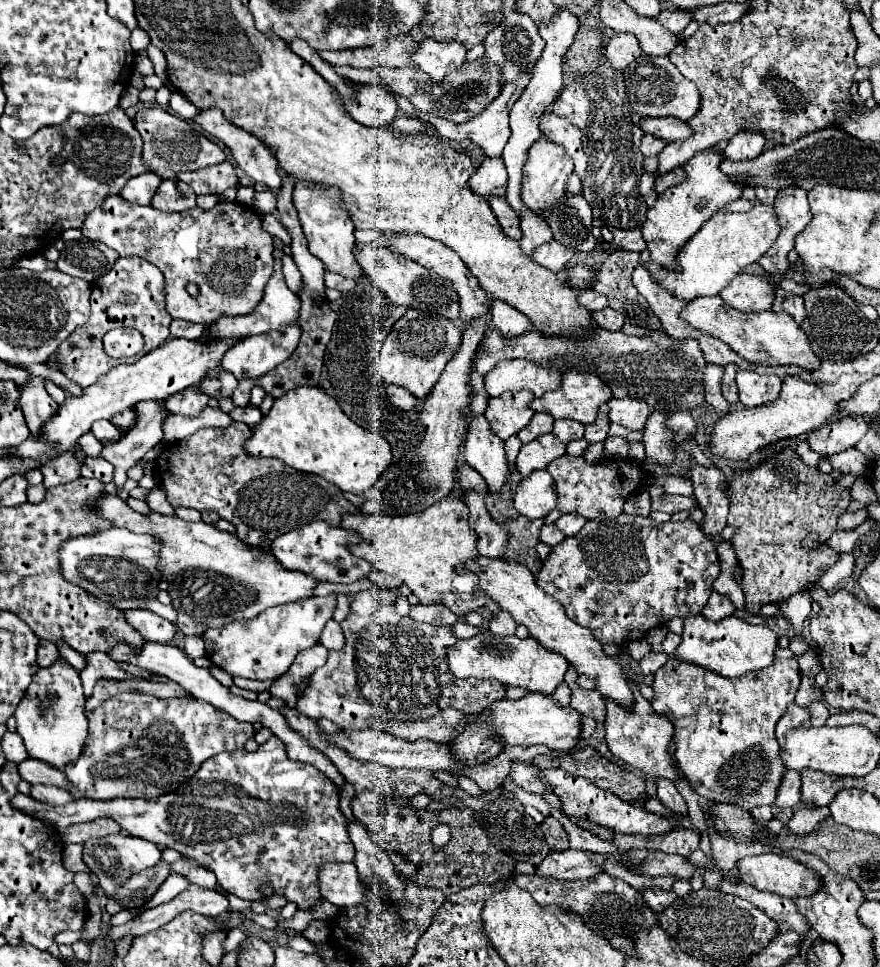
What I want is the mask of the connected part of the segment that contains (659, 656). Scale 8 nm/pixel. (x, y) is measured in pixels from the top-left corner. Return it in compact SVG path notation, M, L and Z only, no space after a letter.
M650 652L646 654L638 664L640 664L640 670L642 674L656 674L656 670L660 670L668 660L668 654L666 652Z

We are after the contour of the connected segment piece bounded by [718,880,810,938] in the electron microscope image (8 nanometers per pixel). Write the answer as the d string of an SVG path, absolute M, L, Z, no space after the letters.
M722 880L718 890L726 892L726 894L742 896L748 902L752 902L754 906L758 906L760 910L764 910L770 918L774 918L778 922L780 932L792 930L796 934L802 934L802 938L806 938L810 932L810 924L806 922L806 916L802 916L802 912L796 908L794 900L790 900L790 898L782 898L782 896L770 894L770 892L760 892L744 882L730 884L728 880Z

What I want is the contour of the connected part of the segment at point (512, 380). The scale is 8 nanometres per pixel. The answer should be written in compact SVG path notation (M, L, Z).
M508 360L500 362L490 374L484 376L484 388L490 396L500 396L502 392L530 390L534 396L556 390L560 386L560 374L546 370L528 360Z

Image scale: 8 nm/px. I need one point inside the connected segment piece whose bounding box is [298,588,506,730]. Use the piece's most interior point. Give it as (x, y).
(391, 667)

